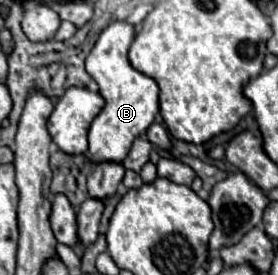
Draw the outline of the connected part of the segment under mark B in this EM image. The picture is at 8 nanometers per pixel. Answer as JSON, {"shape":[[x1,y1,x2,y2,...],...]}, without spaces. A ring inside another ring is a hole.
{"shape":[[112,22,104,28,92,52,86,58,86,72,98,82,98,92,106,100,104,110,94,118,90,134,88,134,88,156,92,164,114,162,122,164,128,156,130,146,136,138,140,138,148,126,154,122,158,114,158,84,132,68,128,60,128,48,134,40,134,26,126,22]]}

